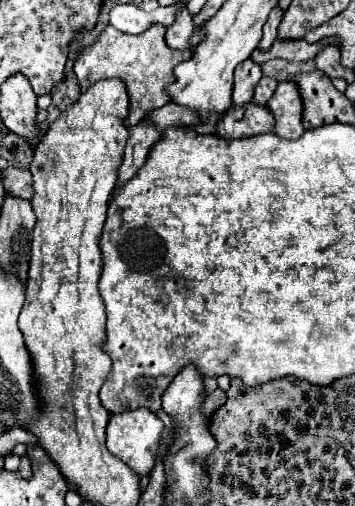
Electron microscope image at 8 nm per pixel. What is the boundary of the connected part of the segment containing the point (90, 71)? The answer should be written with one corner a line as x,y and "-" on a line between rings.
155,23
147,31
139,35
127,35
111,25
103,29
103,33
95,39
95,43
81,47
77,59
75,59
75,75
81,85
81,93
95,81
107,79
107,77
117,77
125,83
127,93
129,93
129,117
125,119
125,125
137,125
147,111
163,107
169,103
167,95
163,95
163,87
171,83
173,79
173,67
179,65
181,61
187,61
191,57
191,51
173,51
165,43
165,27

